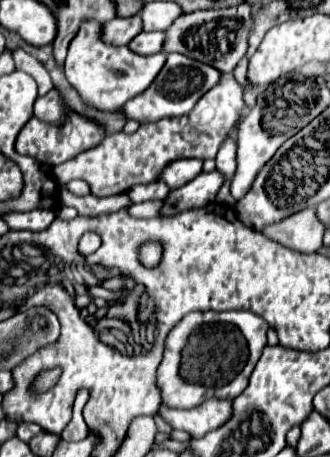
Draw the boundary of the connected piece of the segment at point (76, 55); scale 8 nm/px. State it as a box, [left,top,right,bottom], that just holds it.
[64,20,164,110]

